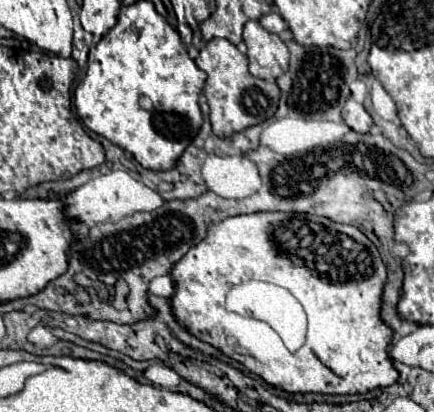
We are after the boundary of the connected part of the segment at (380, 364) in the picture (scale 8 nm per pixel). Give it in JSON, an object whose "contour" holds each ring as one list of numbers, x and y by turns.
{"contour":[[235,215,211,225,207,237,199,245,189,249,189,253,171,269,171,275,175,277,175,295,171,299,171,307,177,321,189,327,189,331,199,339,215,345,225,355,233,357,253,373,261,375,267,384,277,389,291,393,313,391,340,395,365,394,377,387,393,385,393,381,397,381,399,377,399,371,393,367,393,361,387,353,391,347,393,331,381,319,381,299,383,285,387,281,387,267,377,247,373,247,367,235,357,227,335,223,319,215]]}

